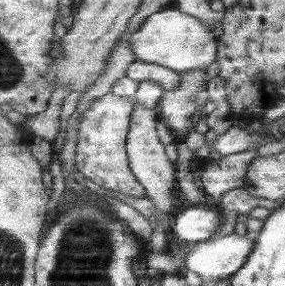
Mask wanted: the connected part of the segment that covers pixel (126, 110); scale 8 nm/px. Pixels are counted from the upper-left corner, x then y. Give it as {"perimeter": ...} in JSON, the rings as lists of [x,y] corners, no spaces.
{"perimeter":[[[110,93],[93,103],[93,107],[85,109],[84,122],[80,129],[80,141],[78,147],[78,167],[88,179],[94,183],[123,193],[128,197],[148,197],[146,187],[138,181],[136,173],[132,171],[127,149],[128,138],[133,123],[133,114],[136,112],[135,99]]]}

